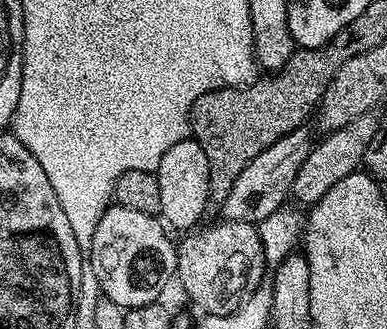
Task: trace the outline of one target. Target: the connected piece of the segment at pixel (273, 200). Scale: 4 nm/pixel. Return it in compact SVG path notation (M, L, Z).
M300 125L288 136L282 136L275 144L264 148L264 152L260 152L260 156L248 163L244 172L240 172L240 176L236 176L232 192L228 192L228 196L220 203L221 217L225 221L257 224L287 203L300 165L304 164L314 143L314 138L310 136L307 128L307 125Z

